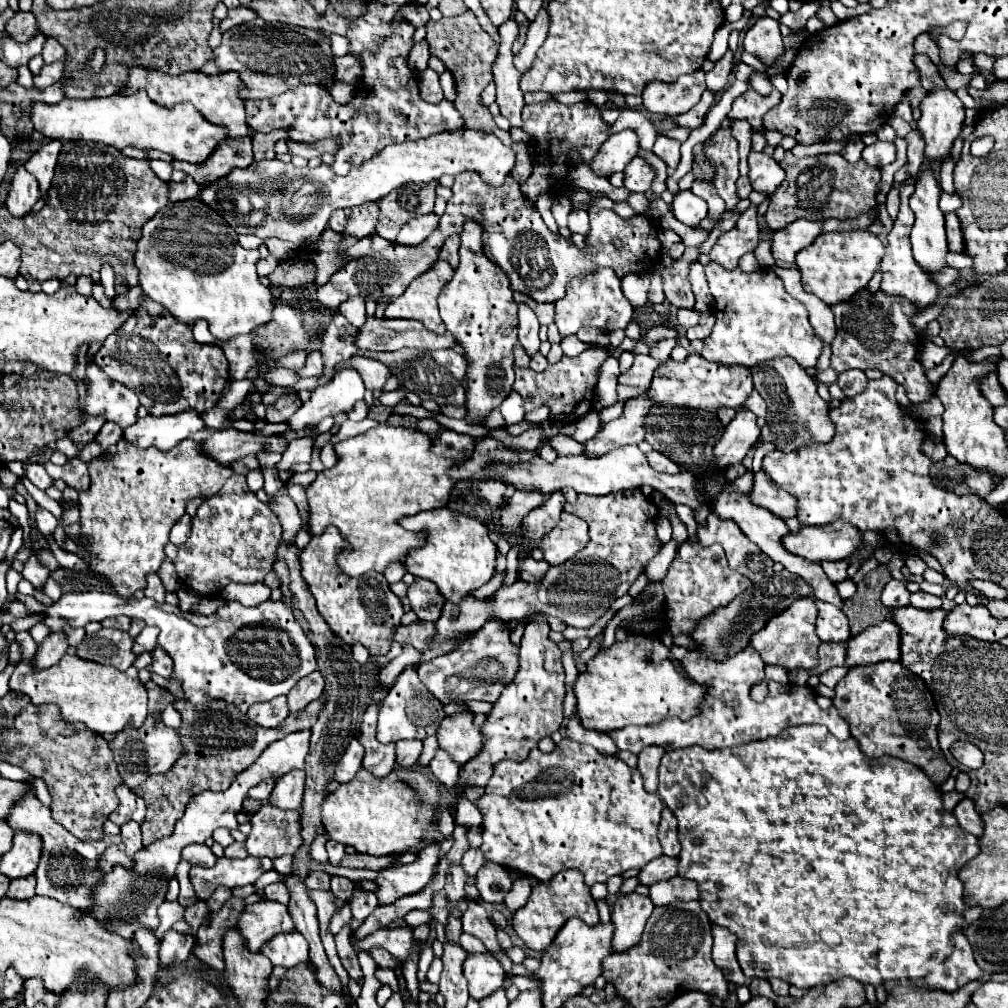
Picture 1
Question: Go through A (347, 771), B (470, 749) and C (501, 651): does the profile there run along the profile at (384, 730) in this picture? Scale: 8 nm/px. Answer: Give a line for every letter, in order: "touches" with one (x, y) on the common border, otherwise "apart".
A: apart
B: touches (439, 723)
C: touches (426, 688)

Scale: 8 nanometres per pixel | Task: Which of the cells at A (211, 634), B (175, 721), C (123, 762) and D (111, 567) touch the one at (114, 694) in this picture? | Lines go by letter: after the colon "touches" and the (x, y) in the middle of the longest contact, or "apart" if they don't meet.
A: apart
B: apart
C: touches (144, 718)
D: apart

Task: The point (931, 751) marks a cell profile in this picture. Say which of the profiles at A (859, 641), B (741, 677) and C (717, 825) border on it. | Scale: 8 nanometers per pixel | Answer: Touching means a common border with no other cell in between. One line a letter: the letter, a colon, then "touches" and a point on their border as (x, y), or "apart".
A: touches (874, 663)
B: touches (844, 719)
C: touches (897, 758)

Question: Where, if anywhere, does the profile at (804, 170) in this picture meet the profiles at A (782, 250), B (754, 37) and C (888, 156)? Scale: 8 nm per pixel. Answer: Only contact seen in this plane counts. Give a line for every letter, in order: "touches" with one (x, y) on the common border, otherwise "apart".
A: touches (796, 220)
B: apart
C: touches (870, 164)

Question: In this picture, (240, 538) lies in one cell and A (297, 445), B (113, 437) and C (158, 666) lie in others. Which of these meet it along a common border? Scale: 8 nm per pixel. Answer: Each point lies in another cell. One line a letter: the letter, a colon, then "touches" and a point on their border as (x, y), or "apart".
A: apart
B: apart
C: apart

